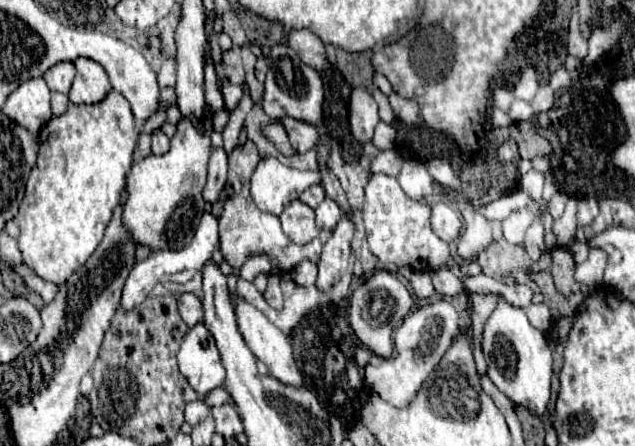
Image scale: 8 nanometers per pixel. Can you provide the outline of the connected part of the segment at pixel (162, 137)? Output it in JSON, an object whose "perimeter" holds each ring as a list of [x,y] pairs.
{"perimeter":[[[157,129],[153,133],[153,145],[151,145],[151,149],[153,149],[155,155],[163,155],[163,153],[169,151],[169,137],[161,129]]]}

